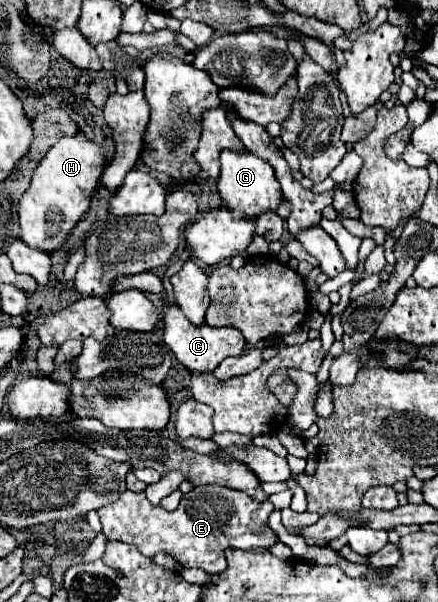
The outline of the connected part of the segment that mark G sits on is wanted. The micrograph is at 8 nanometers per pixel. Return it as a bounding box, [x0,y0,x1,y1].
[218,150,282,218]

